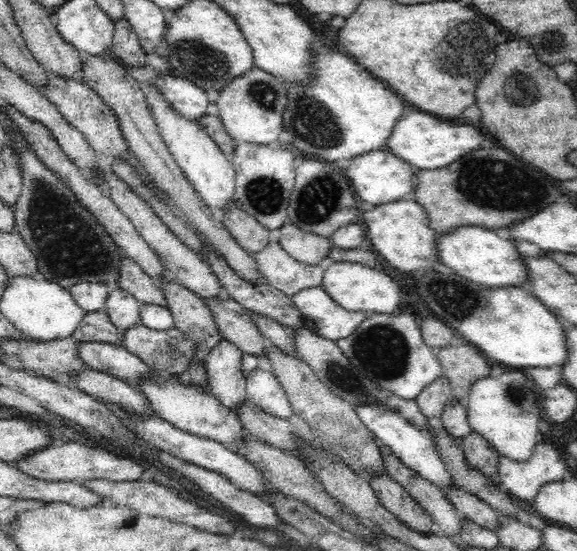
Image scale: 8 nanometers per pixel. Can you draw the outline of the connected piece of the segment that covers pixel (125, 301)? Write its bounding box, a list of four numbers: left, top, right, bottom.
[105,288,141,331]

